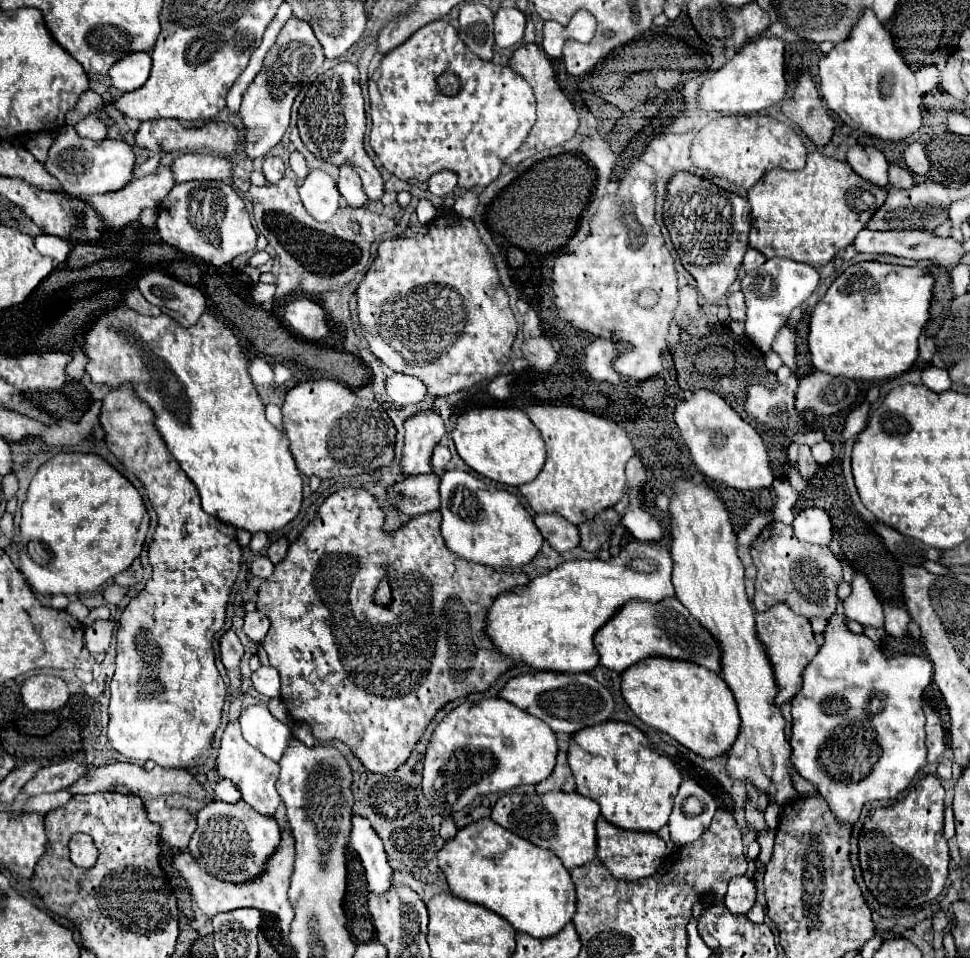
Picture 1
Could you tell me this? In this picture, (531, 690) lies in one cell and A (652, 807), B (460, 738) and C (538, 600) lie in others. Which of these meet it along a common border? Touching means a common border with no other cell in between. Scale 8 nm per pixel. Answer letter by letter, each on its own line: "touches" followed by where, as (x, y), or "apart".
A: touches (589, 727)
B: touches (529, 713)
C: touches (563, 672)

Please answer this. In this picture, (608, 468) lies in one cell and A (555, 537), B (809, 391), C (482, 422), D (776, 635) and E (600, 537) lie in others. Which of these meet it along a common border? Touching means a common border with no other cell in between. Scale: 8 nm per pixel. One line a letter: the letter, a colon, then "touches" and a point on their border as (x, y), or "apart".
A: touches (560, 516)
B: apart
C: touches (545, 448)
D: apart
E: touches (600, 511)

